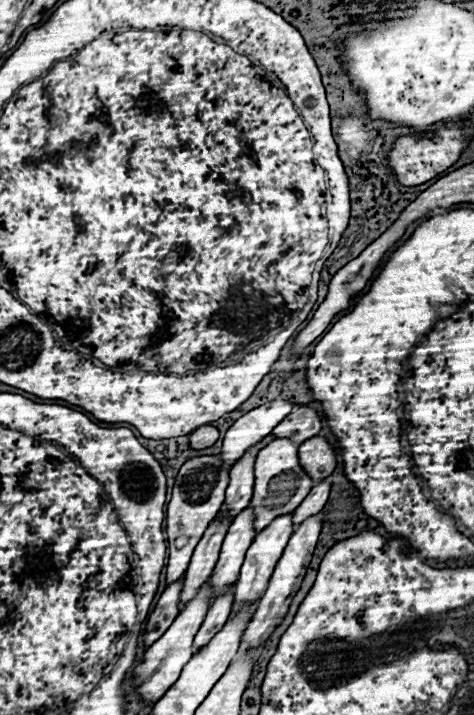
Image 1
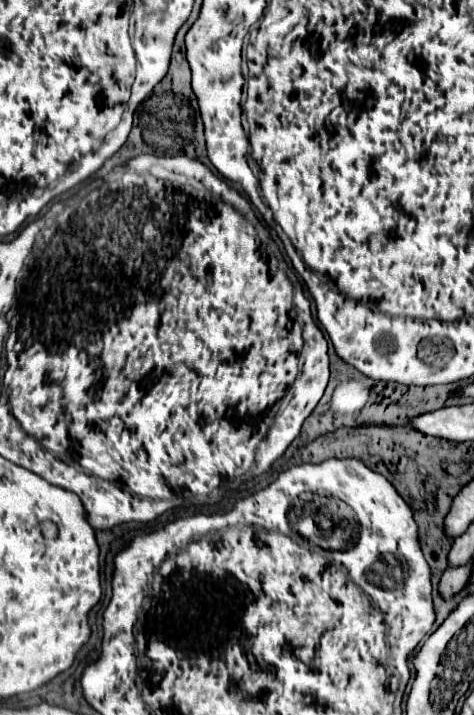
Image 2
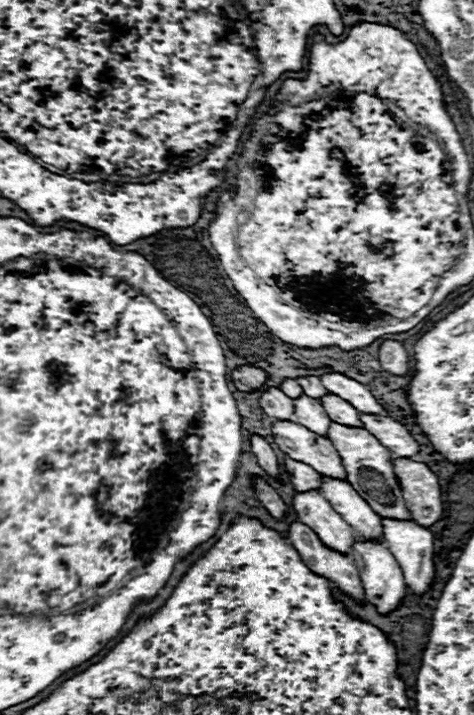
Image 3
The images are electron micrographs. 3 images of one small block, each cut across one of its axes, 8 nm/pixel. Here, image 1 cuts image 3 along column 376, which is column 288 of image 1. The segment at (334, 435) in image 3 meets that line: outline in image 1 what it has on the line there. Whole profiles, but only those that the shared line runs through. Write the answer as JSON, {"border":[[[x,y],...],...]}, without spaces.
{"border":[[[288,438],[274,440],[258,452],[256,464],[254,464],[254,476],[256,476],[254,496],[252,496],[250,504],[254,510],[254,518],[256,518],[254,520],[256,534],[260,534],[272,520],[276,520],[276,516],[284,516],[284,514],[294,512],[296,506],[312,490],[312,480],[298,464],[298,446],[292,444]]]}

